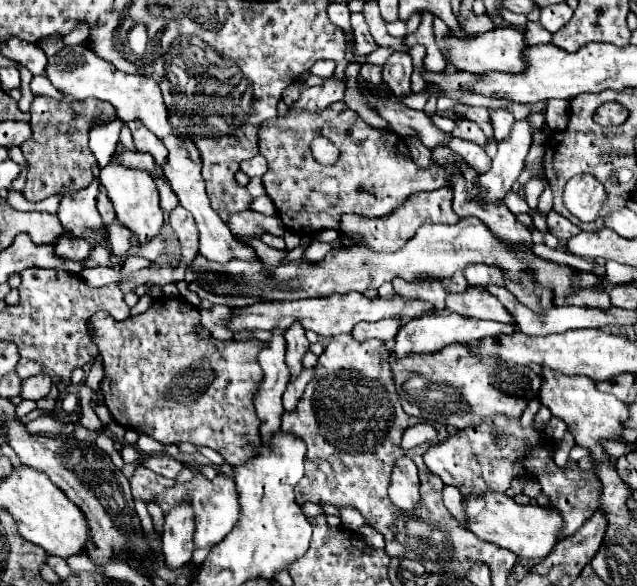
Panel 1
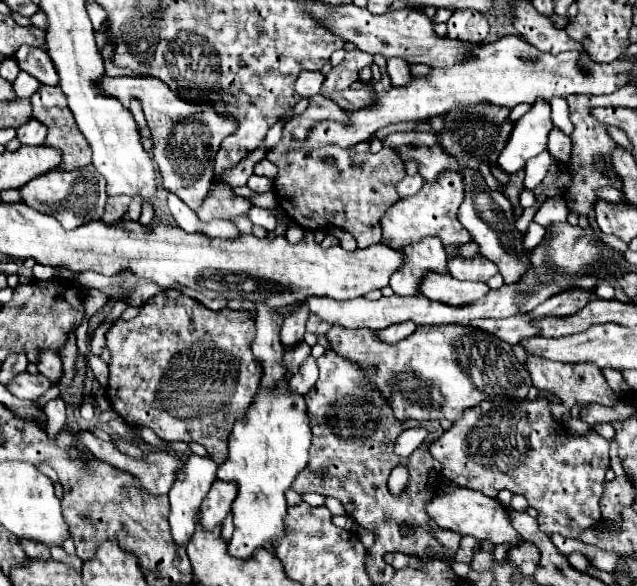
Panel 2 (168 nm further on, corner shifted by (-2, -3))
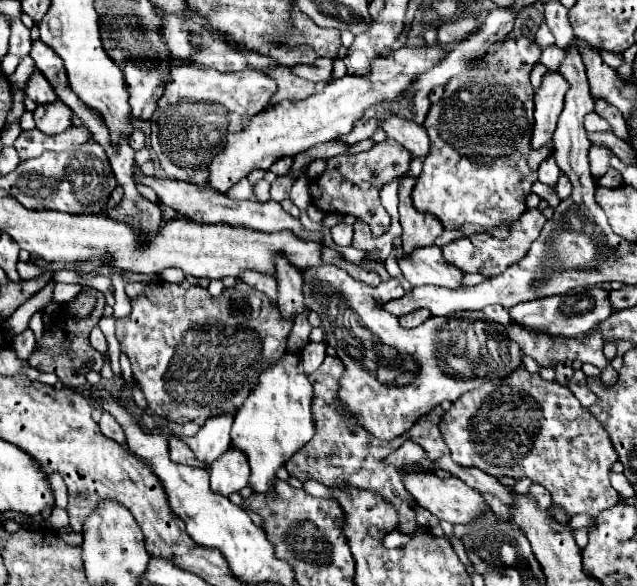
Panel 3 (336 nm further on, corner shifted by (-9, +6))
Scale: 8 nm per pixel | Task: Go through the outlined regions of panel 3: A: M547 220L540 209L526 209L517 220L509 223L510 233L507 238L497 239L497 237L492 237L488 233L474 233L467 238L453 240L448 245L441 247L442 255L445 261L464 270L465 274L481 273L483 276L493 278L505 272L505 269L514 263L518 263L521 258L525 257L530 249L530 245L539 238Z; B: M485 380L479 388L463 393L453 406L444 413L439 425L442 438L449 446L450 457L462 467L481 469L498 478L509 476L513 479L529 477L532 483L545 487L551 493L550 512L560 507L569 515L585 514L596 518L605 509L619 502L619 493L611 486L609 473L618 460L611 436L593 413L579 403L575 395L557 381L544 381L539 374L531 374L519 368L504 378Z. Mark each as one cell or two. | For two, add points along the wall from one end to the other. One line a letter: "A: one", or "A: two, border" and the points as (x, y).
A: one
B: one

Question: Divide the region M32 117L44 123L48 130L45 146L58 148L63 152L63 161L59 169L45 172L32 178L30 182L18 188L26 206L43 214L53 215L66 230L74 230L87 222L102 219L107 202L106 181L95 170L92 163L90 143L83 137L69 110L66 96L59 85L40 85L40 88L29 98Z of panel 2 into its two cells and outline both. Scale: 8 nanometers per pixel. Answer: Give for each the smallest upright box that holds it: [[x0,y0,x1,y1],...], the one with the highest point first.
[[29,85,92,170],[17,163,107,230]]

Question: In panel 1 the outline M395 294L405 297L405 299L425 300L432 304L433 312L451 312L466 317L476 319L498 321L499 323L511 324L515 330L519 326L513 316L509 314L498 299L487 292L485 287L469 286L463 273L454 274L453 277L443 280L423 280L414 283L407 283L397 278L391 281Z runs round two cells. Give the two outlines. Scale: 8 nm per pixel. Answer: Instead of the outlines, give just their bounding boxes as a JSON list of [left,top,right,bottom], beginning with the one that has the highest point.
[[391,273,469,312],[447,286,519,330]]

